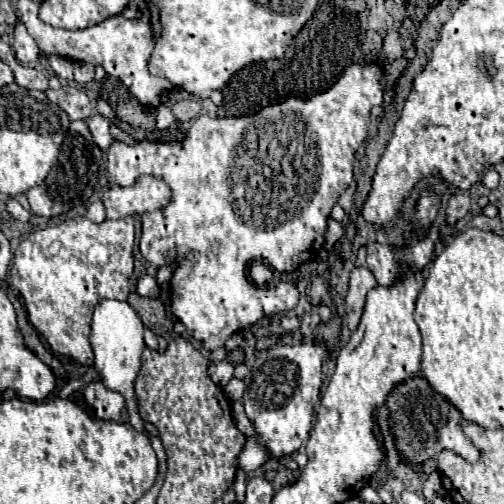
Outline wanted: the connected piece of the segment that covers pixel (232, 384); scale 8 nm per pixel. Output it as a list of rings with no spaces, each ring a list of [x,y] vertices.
[[[232,378],[230,382],[228,382],[228,386],[224,386],[224,392],[226,392],[226,396],[230,398],[230,400],[240,400],[242,398],[242,394],[244,394],[244,382],[242,380],[238,380],[238,378]]]

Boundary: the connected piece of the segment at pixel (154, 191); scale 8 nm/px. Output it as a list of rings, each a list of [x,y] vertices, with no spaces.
[[[142,176],[132,188],[114,186],[104,192],[102,202],[110,220],[154,212],[170,200],[170,188],[154,176]]]

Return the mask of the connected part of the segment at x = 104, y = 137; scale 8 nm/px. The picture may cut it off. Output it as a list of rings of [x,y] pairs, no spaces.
[[[96,114],[96,116],[88,118],[86,122],[88,122],[88,128],[90,128],[92,136],[94,136],[94,142],[96,142],[102,150],[108,148],[108,146],[112,144],[112,136],[110,136],[110,120],[104,118],[104,116],[100,116],[100,114]]]

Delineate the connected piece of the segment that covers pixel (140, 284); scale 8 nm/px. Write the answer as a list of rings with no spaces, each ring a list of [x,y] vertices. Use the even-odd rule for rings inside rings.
[[[142,274],[136,282],[136,292],[140,296],[146,296],[146,298],[158,298],[160,294],[160,288],[158,288],[158,282],[156,282],[156,276],[150,276],[150,274]]]

